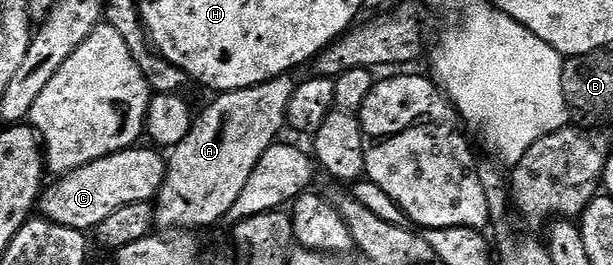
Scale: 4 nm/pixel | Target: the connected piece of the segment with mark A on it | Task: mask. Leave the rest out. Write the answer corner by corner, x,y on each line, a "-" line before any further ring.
291,74
279,75
256,87
225,91
213,98
216,100
205,109
201,119
199,116
195,120
191,133
178,146
171,148
167,156
166,177
154,200
157,228
200,229
196,227
208,227
227,216
234,201
238,201
238,193
246,189
246,181
250,181
254,169
260,166
262,153
266,153
266,149
270,149
281,138
280,130
285,130
290,97
294,97
297,84
297,80
292,78

